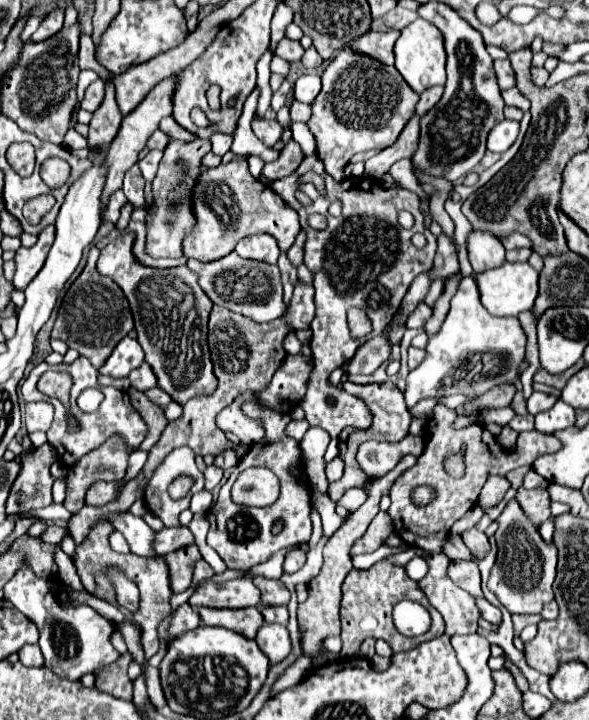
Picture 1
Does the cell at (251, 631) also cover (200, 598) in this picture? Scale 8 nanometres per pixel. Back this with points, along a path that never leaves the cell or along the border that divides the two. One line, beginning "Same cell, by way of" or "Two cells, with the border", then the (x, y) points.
Two cells, with the border (198, 609), (202, 607), (214, 609), (241, 609), (250, 608), (253, 606), (260, 607)

